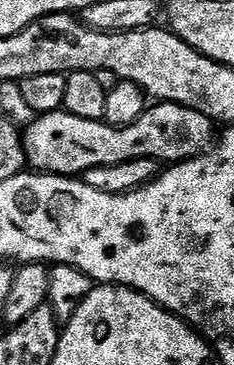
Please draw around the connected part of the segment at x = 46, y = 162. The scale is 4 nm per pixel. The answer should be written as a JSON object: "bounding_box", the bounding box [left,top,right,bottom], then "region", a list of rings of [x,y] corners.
{"bounding_box":[22,101,214,177],"region":[[[158,101],[147,106],[146,112],[135,123],[123,127],[113,127],[100,119],[88,121],[65,109],[39,115],[33,124],[25,128],[22,144],[26,162],[35,172],[82,177],[88,169],[124,165],[128,161],[154,159],[160,165],[183,163],[185,159],[201,155],[211,146],[214,130],[214,120],[204,117],[204,113],[179,103]]]}

